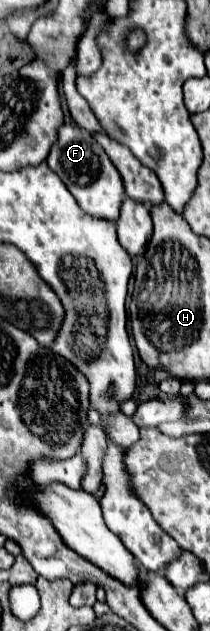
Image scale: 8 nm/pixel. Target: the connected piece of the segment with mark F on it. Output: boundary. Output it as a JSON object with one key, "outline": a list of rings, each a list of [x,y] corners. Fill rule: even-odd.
{"outline":[[[64,123],[58,131],[58,141],[54,143],[50,155],[48,155],[48,167],[64,181],[68,191],[74,195],[82,211],[88,215],[94,215],[98,219],[116,221],[120,213],[120,203],[124,199],[124,185],[122,177],[108,159],[108,155],[102,151],[102,147],[92,139],[92,135],[84,129],[78,129],[76,125]]]}

